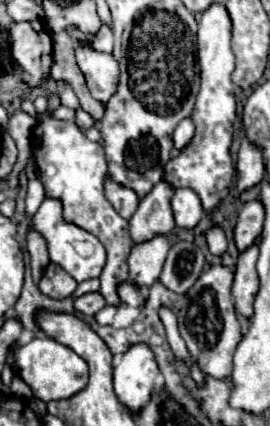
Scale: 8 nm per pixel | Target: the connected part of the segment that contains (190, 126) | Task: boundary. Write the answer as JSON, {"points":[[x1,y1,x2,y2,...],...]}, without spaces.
{"points":[[190,119,180,121,180,125,174,131,174,147,176,149,186,147,186,143,190,143,192,137,194,137,194,123]]}

